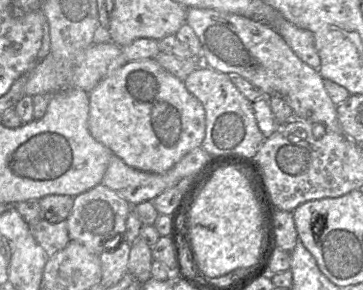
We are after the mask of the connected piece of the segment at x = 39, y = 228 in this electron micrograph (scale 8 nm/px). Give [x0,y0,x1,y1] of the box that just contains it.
[28,219,70,257]

